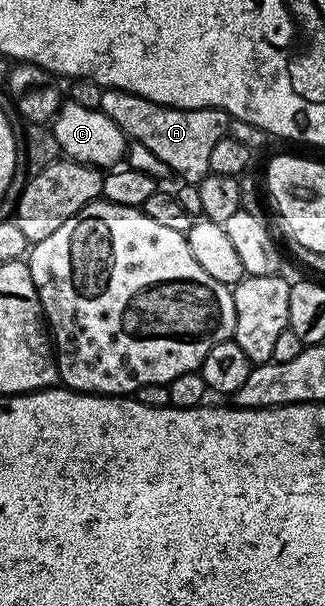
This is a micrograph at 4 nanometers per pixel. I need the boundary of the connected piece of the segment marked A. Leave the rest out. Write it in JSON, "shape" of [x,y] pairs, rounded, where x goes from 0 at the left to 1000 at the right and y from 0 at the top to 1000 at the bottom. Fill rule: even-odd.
{"shape":[[[354,145],[317,150],[302,183],[345,195],[345,201],[357,201],[366,215],[409,236],[455,241],[455,248],[468,248],[468,254],[480,254],[480,261],[492,261],[492,267],[505,267],[505,274],[517,274],[538,292],[551,290],[545,294],[551,299],[575,304],[612,304],[646,289],[652,246],[665,243],[665,234],[677,234],[677,228],[702,223],[714,196],[698,185],[674,178],[517,178],[505,172],[471,172],[465,165],[440,158],[372,152]]]}

